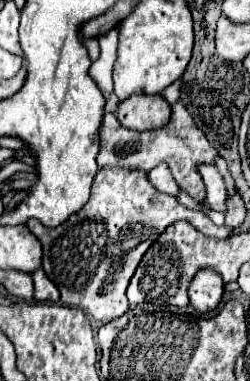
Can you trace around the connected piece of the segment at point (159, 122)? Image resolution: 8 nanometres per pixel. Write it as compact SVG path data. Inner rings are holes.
M135 94L127 100L119 102L117 120L121 126L131 130L151 130L159 128L169 122L171 106L163 96L151 96L151 94Z

